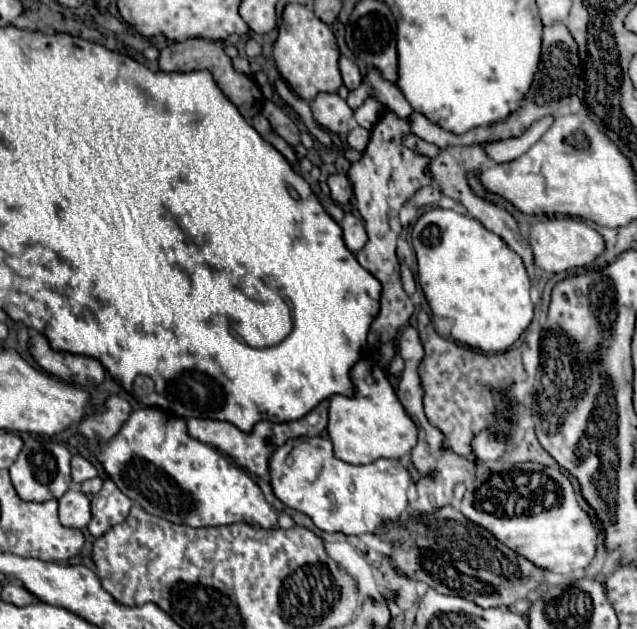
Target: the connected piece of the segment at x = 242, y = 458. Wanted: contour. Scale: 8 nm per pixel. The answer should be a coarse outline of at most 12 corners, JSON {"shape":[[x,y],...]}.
{"shape":[[328,401],[292,423],[260,421],[244,433],[228,421],[188,419],[188,435],[254,475],[268,473],[288,437],[328,425]]}

